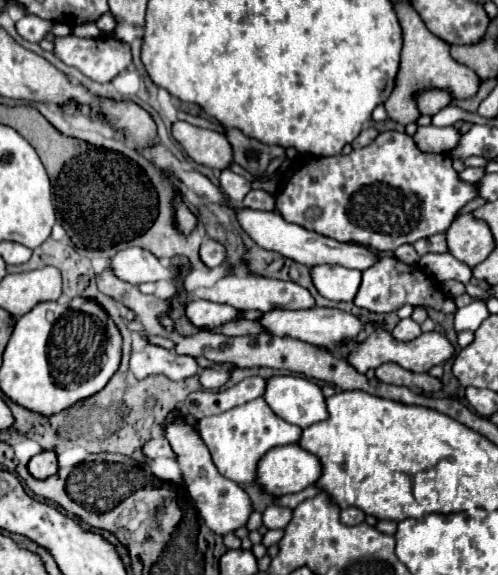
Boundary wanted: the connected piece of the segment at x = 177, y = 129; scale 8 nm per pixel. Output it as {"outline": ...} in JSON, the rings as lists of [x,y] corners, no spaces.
{"outline":[[[176,122],[172,126],[172,136],[182,144],[186,154],[208,168],[226,170],[232,164],[232,144],[220,132],[196,128],[188,122]]]}

